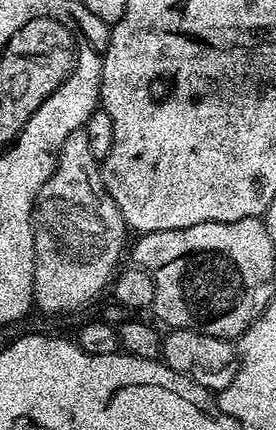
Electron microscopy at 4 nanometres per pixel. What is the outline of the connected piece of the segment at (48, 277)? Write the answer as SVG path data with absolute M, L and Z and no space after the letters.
M86 127L73 130L73 134L69 134L69 138L65 138L65 142L61 146L61 150L57 154L55 161L55 173L48 178L45 186L38 192L38 197L35 200L35 207L32 208L32 224L34 226L34 305L49 314L63 314L71 310L81 307L83 304L91 301L95 296L99 295L107 285L114 279L116 264L123 252L125 252L125 234L128 233L127 224L124 222L120 208L113 198L109 195L107 187L104 186L103 173L100 161L93 158L93 150L89 146L89 134Z

